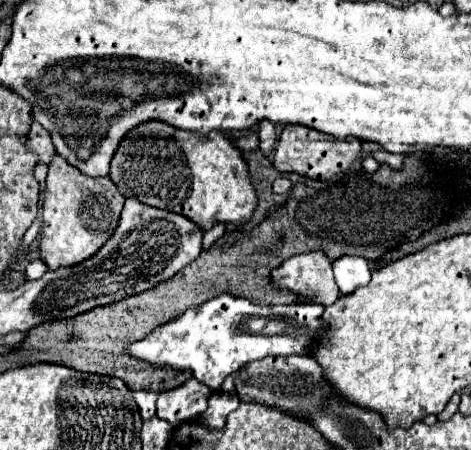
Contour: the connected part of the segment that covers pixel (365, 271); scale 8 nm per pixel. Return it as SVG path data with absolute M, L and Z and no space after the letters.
M340 257L332 263L336 285L344 295L366 285L370 281L370 267L364 257Z

